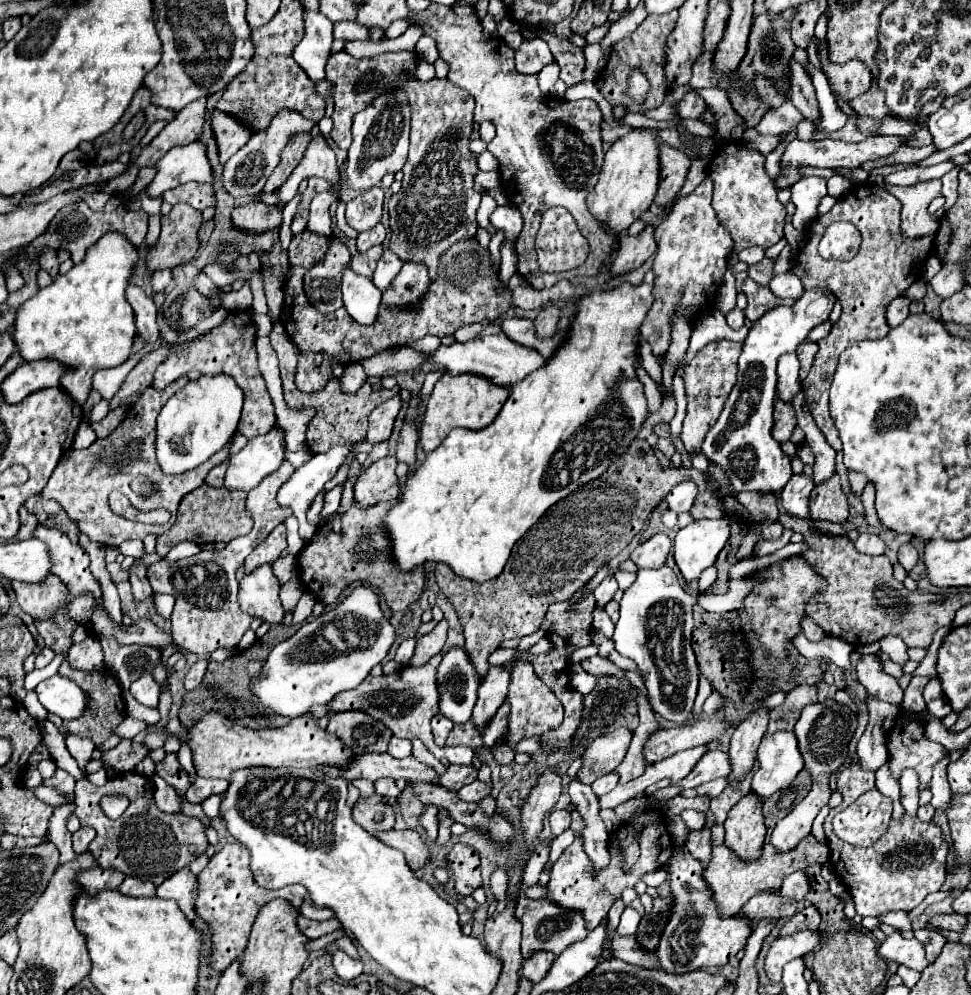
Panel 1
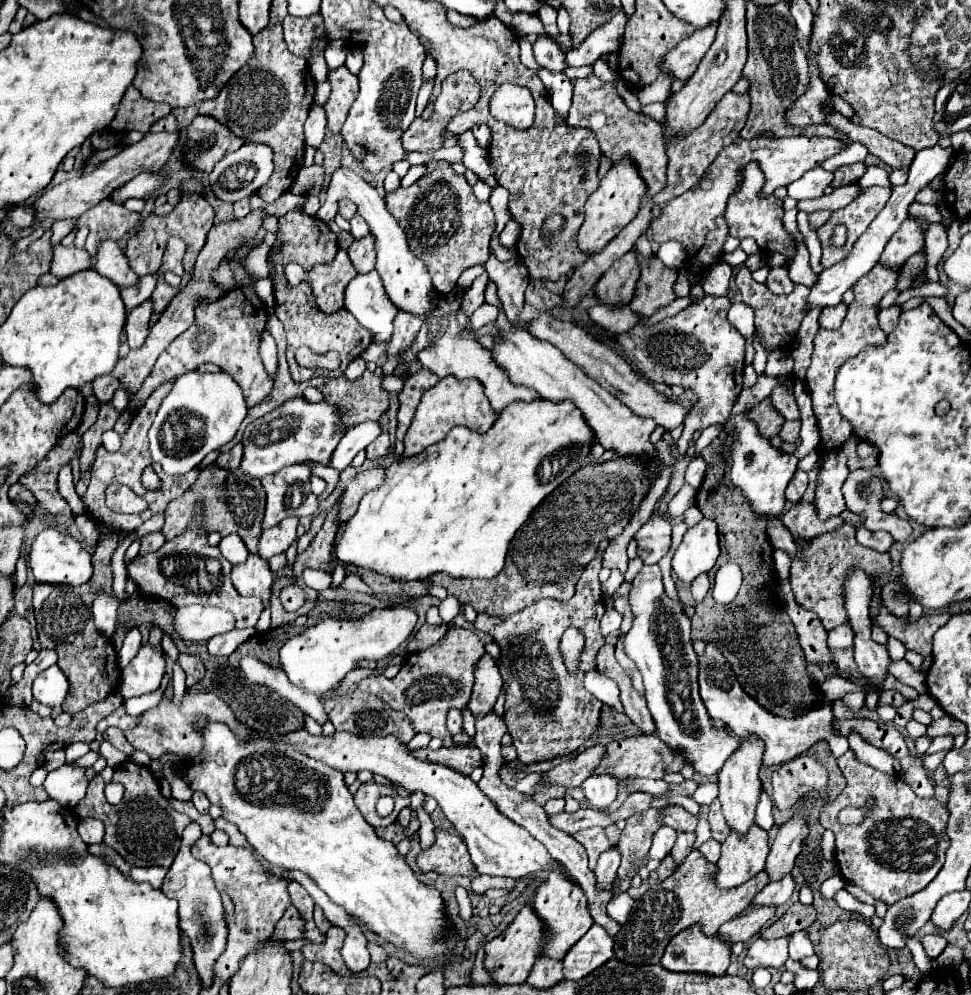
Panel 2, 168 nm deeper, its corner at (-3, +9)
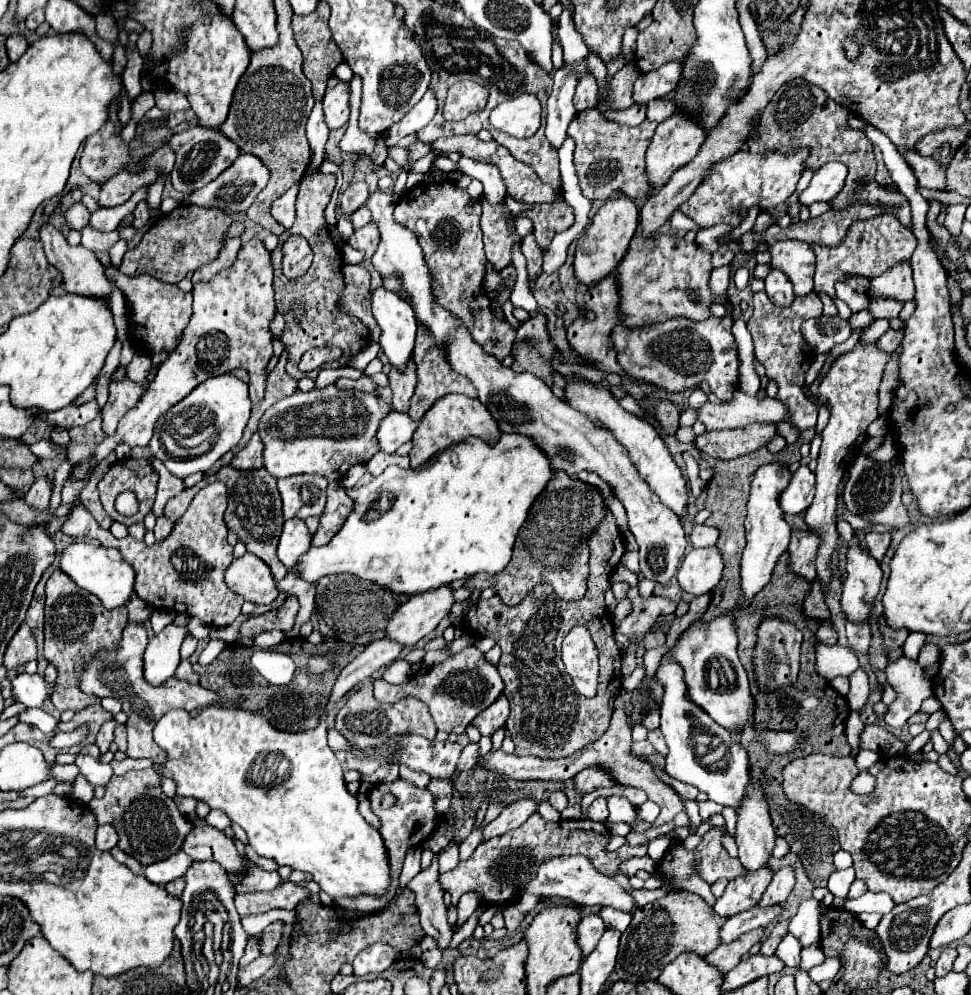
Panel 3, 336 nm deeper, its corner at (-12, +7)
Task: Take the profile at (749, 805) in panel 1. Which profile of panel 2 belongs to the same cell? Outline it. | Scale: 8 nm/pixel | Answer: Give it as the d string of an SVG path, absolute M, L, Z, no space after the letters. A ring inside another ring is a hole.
M757 824L751 826L747 838L735 838L729 834L717 862L717 886L729 890L745 884L763 870L767 854L767 832L759 830Z

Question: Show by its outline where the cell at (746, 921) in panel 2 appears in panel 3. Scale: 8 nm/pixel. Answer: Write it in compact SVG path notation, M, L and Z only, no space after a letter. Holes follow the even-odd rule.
M756 928L752 932L746 932L744 936L740 936L738 940L734 940L732 944L720 944L716 950L712 950L708 954L708 962L718 966L722 972L730 972L738 962L740 958L754 946L762 940L764 936L764 928Z

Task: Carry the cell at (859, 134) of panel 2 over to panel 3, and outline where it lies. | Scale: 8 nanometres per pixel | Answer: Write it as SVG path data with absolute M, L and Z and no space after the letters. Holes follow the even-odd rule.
M906 150L904 158L908 164L912 164L912 172L918 180L918 186L932 188L932 190L944 190L946 188L946 176L944 170L938 166L934 156L920 156L916 150Z

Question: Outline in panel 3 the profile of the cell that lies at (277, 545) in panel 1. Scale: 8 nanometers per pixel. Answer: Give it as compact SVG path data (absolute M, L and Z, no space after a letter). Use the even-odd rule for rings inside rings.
M292 518L284 522L284 530L280 534L280 542L278 542L278 558L282 560L282 564L286 564L288 568L296 566L296 560L308 552L312 542L312 536L304 524L304 520L300 518Z

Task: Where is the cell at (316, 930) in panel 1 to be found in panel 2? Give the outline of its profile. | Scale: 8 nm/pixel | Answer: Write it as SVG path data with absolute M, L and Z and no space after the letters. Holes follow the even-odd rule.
M289 906L285 910L285 914L281 916L281 920L277 922L271 938L275 938L275 940L279 940L279 938L281 940L301 940L303 938L303 924L305 922L299 916L299 912L293 906Z

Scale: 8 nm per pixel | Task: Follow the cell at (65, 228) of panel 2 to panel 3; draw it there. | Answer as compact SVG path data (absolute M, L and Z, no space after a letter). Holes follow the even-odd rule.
M82 202L72 204L68 208L68 212L66 212L66 224L68 224L68 228L76 228L76 230L86 228L88 220L90 220L90 212L86 210L86 206Z

